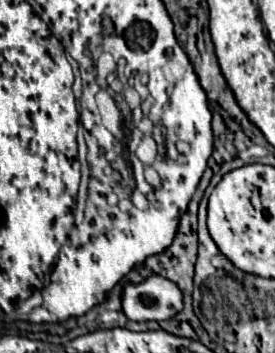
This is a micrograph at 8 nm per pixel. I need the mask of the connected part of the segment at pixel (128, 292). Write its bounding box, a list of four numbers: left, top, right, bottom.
[122,275,180,321]

